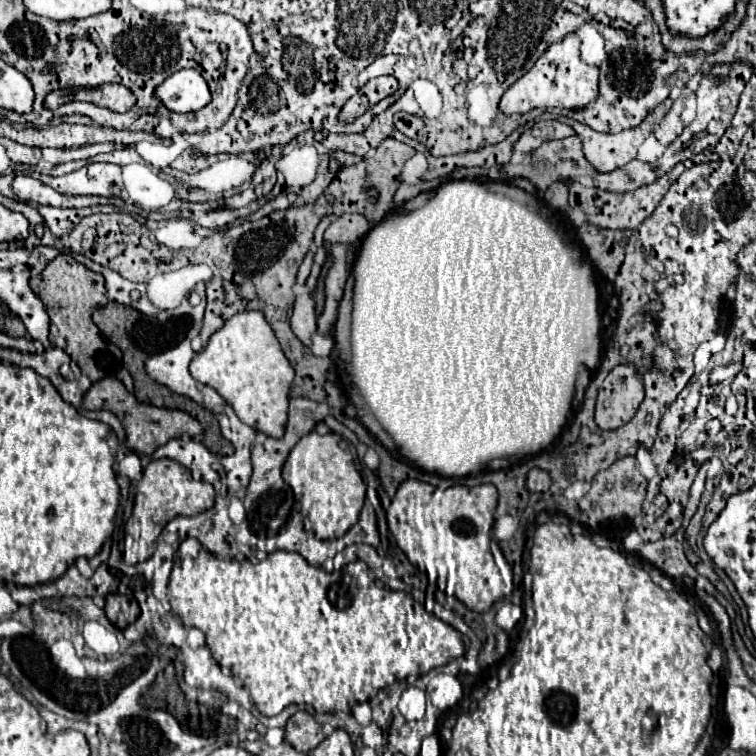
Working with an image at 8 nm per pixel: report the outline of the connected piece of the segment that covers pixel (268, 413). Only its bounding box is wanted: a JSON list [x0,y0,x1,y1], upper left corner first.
[190,311,294,437]

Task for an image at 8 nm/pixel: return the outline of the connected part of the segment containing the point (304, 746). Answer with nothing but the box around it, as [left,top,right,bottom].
[284,711,326,755]

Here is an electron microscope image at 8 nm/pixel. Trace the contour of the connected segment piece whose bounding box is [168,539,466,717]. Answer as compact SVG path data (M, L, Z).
M186 539L180 543L178 555L174 559L174 567L170 573L170 581L168 581L168 597L170 597L170 605L172 611L182 619L182 623L186 627L196 627L206 635L206 645L210 647L212 655L216 657L216 661L220 661L222 653L230 653L226 657L236 657L238 661L238 677L242 679L244 687L250 691L258 711L266 717L270 715L278 715L284 707L288 707L290 703L308 703L312 705L318 713L330 713L330 711L350 711L356 703L360 701L368 701L372 697L376 697L376 693L382 687L388 687L396 681L404 681L410 675L418 675L418 673L428 673L436 667L446 665L448 661L464 655L464 635L460 631L456 631L454 627L450 627L448 623L444 623L442 619L438 619L436 615L428 613L422 603L418 603L412 595L404 593L404 591L392 591L392 589L384 589L380 585L376 585L376 579L372 579L368 565L360 563L364 569L358 571L344 571L344 573L326 573L322 567L314 567L310 565L302 555L298 553L288 553L288 551L274 551L270 553L264 561L258 563L250 563L250 561L234 561L234 559L218 559L216 555L212 555L210 551L206 551L198 539Z

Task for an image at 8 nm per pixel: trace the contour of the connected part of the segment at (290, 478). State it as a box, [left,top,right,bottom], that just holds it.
[282,431,366,539]

